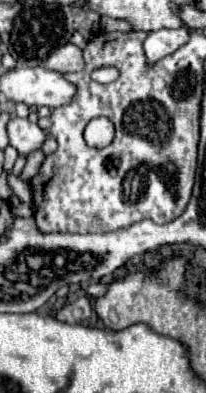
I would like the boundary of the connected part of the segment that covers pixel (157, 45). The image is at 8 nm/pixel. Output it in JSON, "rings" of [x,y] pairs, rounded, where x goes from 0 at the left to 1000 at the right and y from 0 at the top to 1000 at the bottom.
{"rings":[[[893,66],[883,71],[854,71],[854,76],[728,81],[718,97],[699,102],[709,163],[757,163],[767,153],[825,142],[874,117],[893,117],[913,107],[913,97],[922,97],[922,87],[913,87],[913,76]]]}

